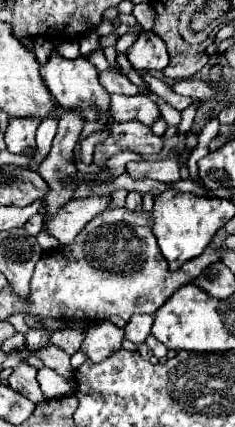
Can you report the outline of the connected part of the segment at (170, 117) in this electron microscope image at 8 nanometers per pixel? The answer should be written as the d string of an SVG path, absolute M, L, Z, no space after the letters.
M143 89L140 90L140 94L150 97L157 104L157 106L159 106L159 110L161 110L161 114L163 114L163 118L165 118L167 125L178 126L180 124L181 112L169 106L169 104L156 94L148 93Z

